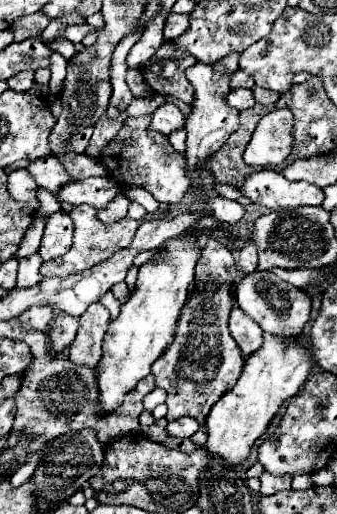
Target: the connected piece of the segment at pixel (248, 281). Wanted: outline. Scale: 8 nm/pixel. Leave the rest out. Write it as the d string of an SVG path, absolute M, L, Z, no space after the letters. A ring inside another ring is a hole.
M272 272L246 274L236 286L236 304L264 332L270 332L276 336L300 336L304 324L310 320L310 298L306 296L306 292L280 280Z

